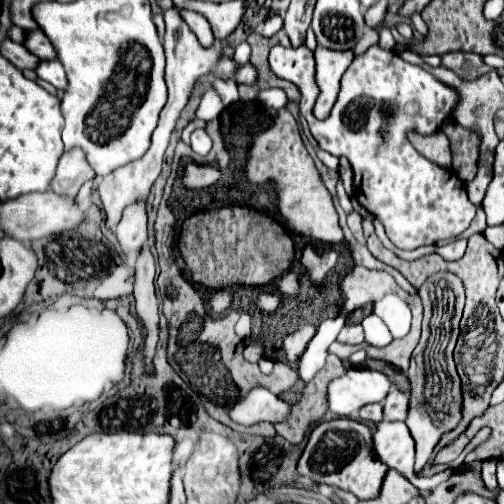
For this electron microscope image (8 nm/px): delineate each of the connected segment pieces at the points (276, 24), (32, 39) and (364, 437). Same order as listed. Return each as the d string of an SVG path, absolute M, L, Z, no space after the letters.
M271 14L271 16L267 16L267 18L263 20L263 26L261 26L259 34L271 38L271 36L277 34L281 28L283 28L283 18L281 18L279 14Z
M29 30L29 32L25 32L23 46L31 54L39 56L39 60L55 60L55 50L53 50L51 42L47 40L47 36L41 30Z
M335 418L331 422L321 422L311 430L307 438L307 444L297 462L297 472L311 478L313 482L337 486L345 492L351 492L359 500L375 498L379 496L387 466L375 458L371 444L371 430L361 422L355 422L351 418Z

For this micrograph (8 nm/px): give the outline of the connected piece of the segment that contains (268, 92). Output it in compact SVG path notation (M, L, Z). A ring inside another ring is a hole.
M271 88L261 90L258 93L257 101L263 104L266 108L278 110L279 108L285 107L289 100L282 89Z

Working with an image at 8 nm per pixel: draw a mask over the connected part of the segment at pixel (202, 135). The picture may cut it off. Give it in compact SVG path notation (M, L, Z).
M201 128L193 130L193 134L191 134L191 148L193 148L193 152L197 152L199 156L207 156L209 150L211 150L211 144L213 142L207 136L205 130L201 130Z

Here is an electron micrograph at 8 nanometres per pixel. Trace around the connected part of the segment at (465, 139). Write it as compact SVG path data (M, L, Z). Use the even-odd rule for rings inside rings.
M447 122L443 128L449 138L449 148L453 156L453 170L463 180L469 182L475 176L479 154L479 138L474 132L461 128L457 122Z

